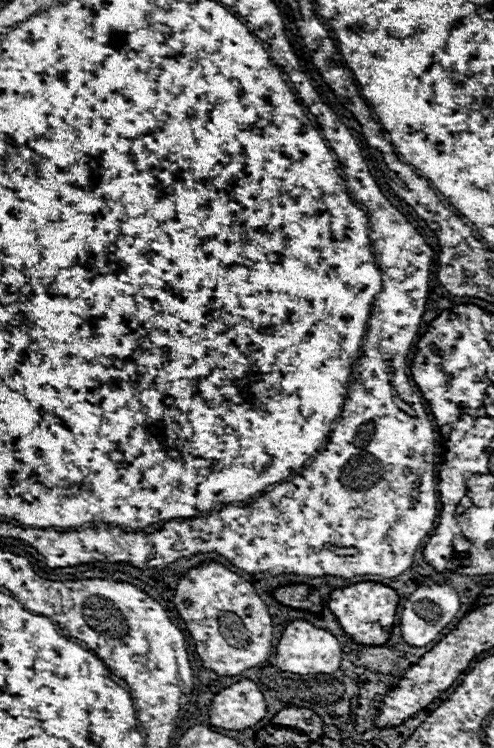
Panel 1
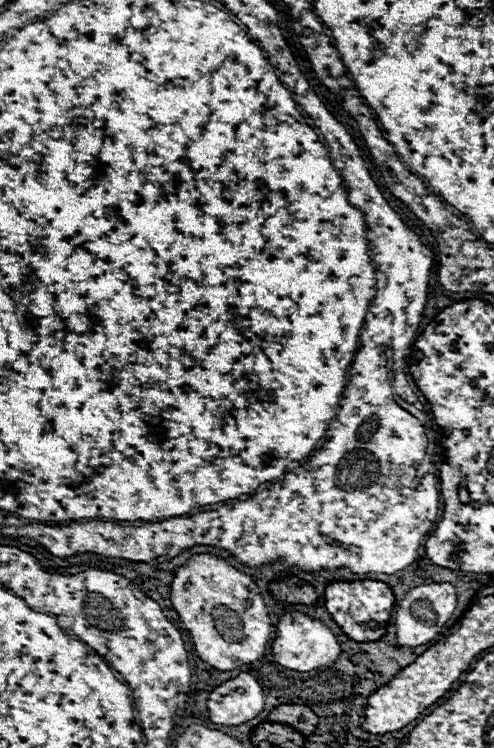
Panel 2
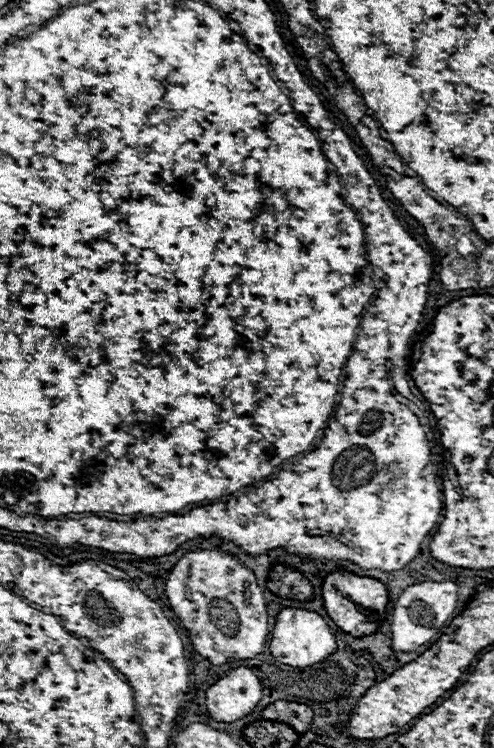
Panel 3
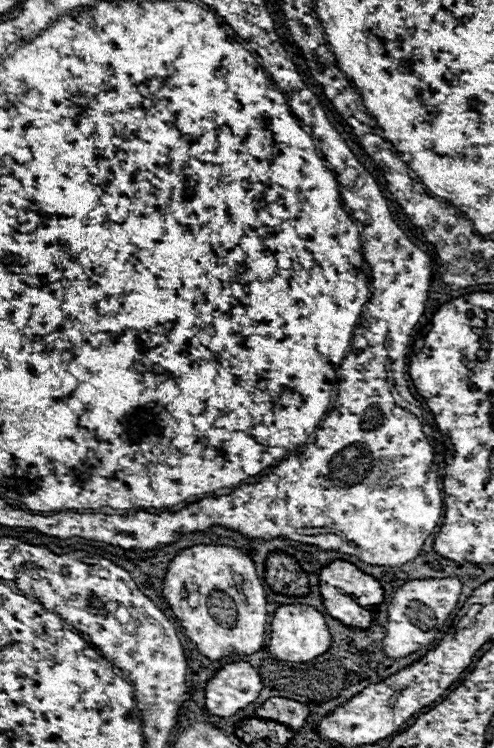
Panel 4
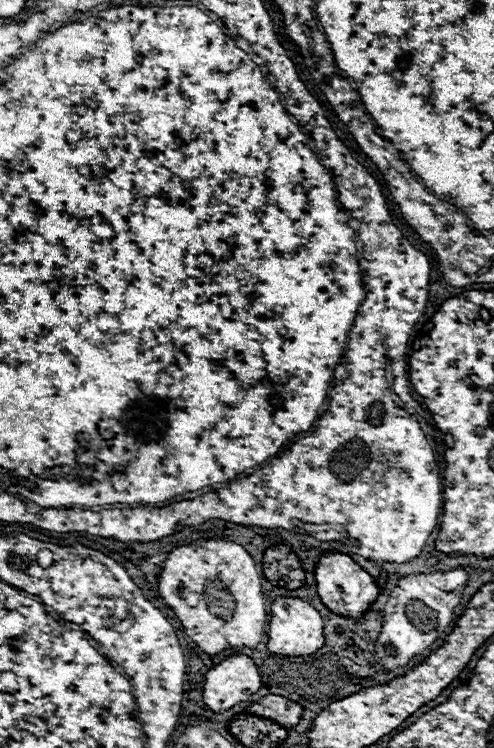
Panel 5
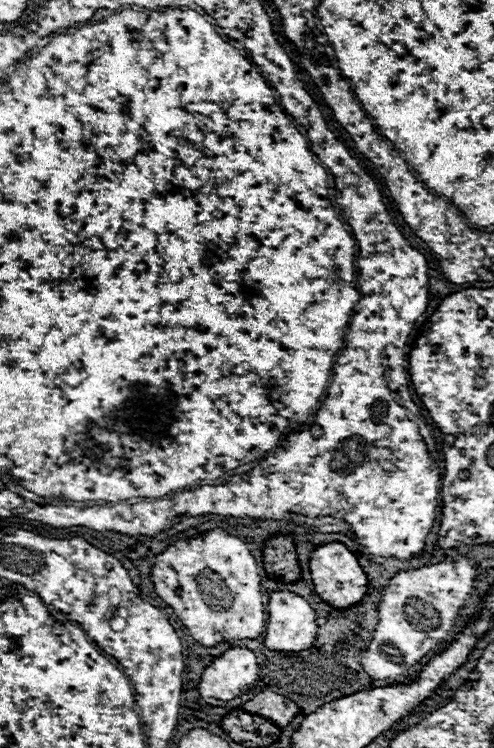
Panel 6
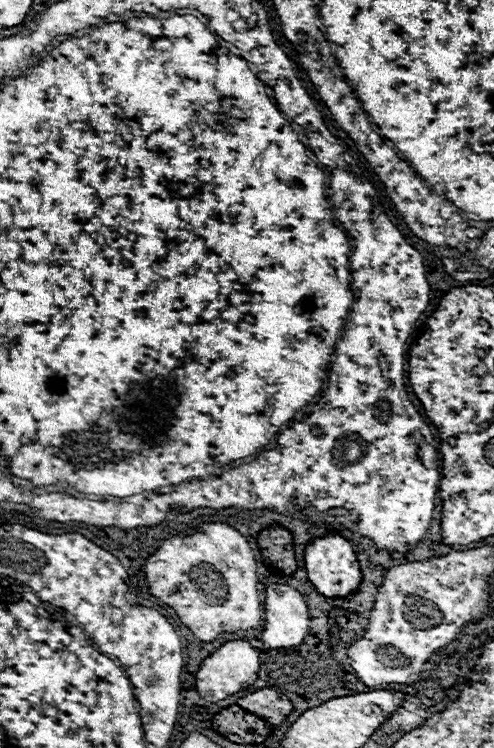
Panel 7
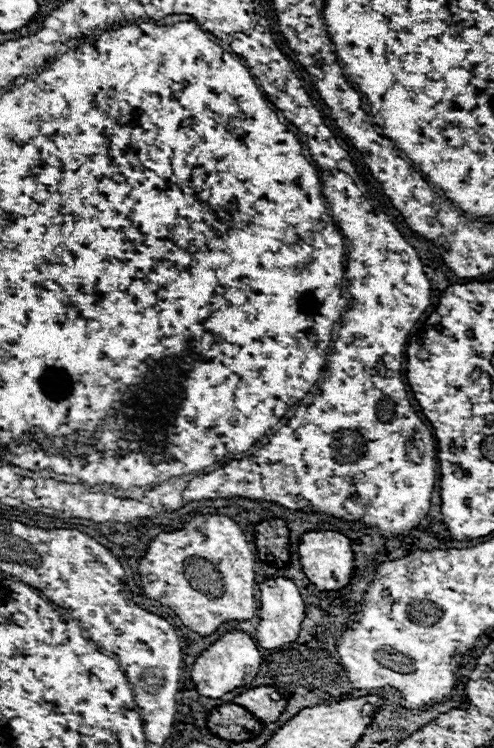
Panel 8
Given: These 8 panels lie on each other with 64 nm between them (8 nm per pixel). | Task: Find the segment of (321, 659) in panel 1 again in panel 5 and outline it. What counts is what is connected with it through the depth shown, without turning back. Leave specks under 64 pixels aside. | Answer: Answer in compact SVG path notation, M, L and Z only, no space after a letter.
M276 598L270 606L268 622L268 650L282 656L304 656L314 654L324 644L324 628L318 610L314 610L302 598Z

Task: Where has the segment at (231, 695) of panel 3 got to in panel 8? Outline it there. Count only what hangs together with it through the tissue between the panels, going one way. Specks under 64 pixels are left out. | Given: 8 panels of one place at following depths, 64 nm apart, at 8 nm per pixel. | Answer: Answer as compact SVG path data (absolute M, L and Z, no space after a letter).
M228 630L212 646L208 646L206 650L202 650L198 654L196 662L192 664L190 674L192 674L192 682L194 682L196 690L202 696L220 698L222 694L234 690L238 686L250 684L250 680L258 674L260 662L262 662L262 658L260 658L256 642L242 630Z

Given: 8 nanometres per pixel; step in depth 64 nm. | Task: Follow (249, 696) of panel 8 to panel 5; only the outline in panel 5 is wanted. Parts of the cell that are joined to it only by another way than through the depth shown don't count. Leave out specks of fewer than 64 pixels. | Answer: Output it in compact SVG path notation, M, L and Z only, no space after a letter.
M268 694L268 696L262 696L260 700L252 702L248 706L248 712L262 716L262 718L270 718L270 720L282 724L284 728L290 728L290 726L298 724L298 720L302 716L302 706L284 696Z

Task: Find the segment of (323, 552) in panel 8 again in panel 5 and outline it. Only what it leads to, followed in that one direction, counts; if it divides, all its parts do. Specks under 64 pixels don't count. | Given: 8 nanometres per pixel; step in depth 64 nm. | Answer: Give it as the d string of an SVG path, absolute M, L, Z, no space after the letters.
M336 550L326 552L318 558L314 568L314 578L316 578L316 588L318 588L318 596L322 598L322 604L330 608L334 614L346 618L360 618L378 596L378 586L374 584L372 576L366 570L362 570L348 554Z

